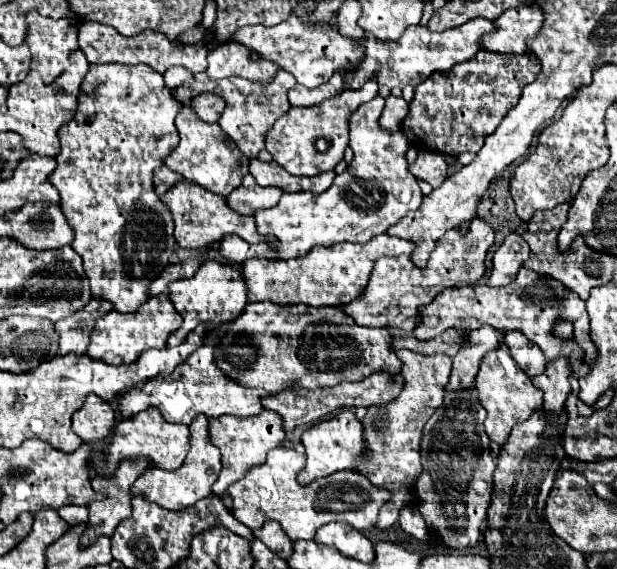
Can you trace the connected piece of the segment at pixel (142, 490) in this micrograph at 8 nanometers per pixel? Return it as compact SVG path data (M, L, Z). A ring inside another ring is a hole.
M196 416L196 420L188 426L190 428L190 450L184 458L184 464L176 472L164 472L164 470L152 470L144 472L140 480L132 484L132 496L140 496L148 502L154 502L166 510L184 510L188 506L194 506L200 498L206 498L212 494L212 484L216 482L216 476L220 474L220 452L208 444L208 418Z

